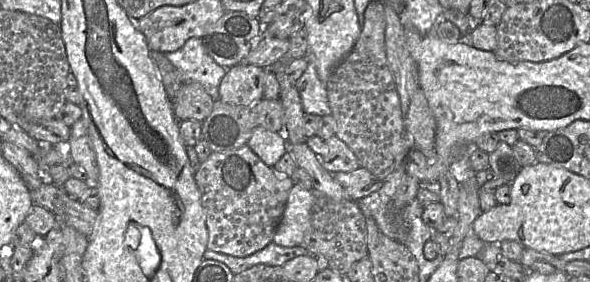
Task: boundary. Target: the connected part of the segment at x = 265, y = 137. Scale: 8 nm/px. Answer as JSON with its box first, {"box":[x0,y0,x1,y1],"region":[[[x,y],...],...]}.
{"box":[247,127,288,167],"region":[[[262,127],[254,130],[247,146],[269,167],[274,167],[288,151],[288,143],[282,134]]]}

